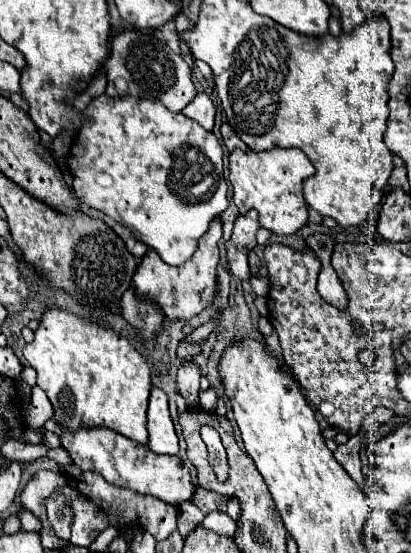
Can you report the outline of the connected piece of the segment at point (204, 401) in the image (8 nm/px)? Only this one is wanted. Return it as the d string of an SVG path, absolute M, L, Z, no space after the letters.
M209 388L209 390L201 392L201 394L199 394L199 402L201 402L201 406L203 406L205 410L215 410L215 406L217 406L215 388Z

